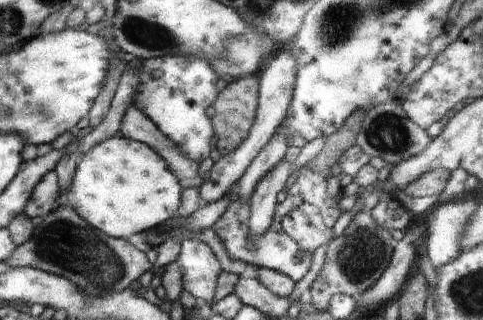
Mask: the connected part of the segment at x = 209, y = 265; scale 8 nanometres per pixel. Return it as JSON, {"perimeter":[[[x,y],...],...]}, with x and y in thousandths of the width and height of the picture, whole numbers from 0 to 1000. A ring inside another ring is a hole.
{"perimeter":[[[381,747],[373,766],[373,797],[362,822],[377,847],[381,909],[439,947],[460,822],[451,822],[439,778],[412,747]]]}

